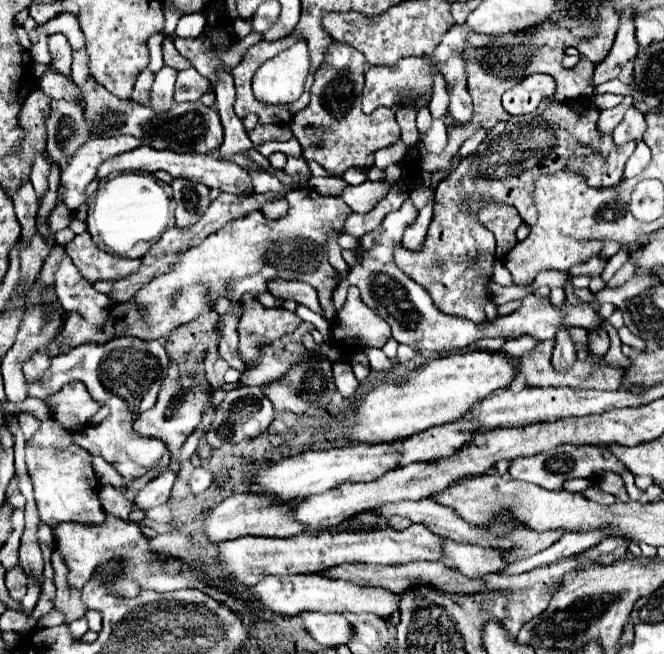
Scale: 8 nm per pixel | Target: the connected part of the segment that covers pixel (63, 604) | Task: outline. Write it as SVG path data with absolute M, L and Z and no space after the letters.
M52 553L52 567L56 571L54 583L56 583L56 589L58 589L56 599L54 599L54 607L66 615L66 623L72 623L74 619L84 617L86 607L80 601L80 591L68 587L68 579L66 579L68 577L68 567L62 561L64 559L62 559L60 553Z

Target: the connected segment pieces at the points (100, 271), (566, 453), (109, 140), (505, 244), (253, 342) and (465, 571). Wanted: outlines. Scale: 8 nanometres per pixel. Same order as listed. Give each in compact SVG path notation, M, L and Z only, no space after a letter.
M88 231L76 235L68 245L66 253L72 259L72 263L78 267L78 271L94 283L96 279L120 279L128 277L130 273L136 273L140 267L140 259L126 259L126 257L114 257L112 253L106 253L98 249L90 237Z
M560 445L558 449L550 449L550 453L538 453L534 457L518 457L510 461L508 471L512 479L522 479L544 489L562 489L562 483L566 479L574 479L574 477L596 479L596 467L598 467L598 477L606 471L612 471L618 475L626 471L626 465L608 447L586 447L586 445L584 447Z
M116 135L116 137L98 137L90 139L78 153L70 159L70 165L60 175L61 184L68 189L66 193L66 207L76 209L86 201L86 187L96 177L98 167L120 153L132 151L142 144L149 144L144 139L136 139L130 135Z
M474 201L472 209L476 211L476 217L480 219L480 223L494 233L496 257L502 259L518 243L516 229L522 225L518 211L510 205L484 203L484 201Z
M244 295L240 303L244 311L238 319L238 353L246 367L254 367L260 359L260 347L296 331L302 319L282 307L262 307L250 295Z
M444 541L444 565L460 569L462 575L472 579L482 579L488 573L498 573L506 569L506 561L500 549L462 545L454 541Z

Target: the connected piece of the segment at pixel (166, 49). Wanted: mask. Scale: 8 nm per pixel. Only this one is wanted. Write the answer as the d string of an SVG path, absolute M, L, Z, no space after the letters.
M166 36L166 39L164 39L162 49L165 65L172 67L172 69L182 71L182 69L188 69L188 67L192 65L188 59L184 59L184 57L182 57L182 55L176 51L173 39L171 39L169 36Z

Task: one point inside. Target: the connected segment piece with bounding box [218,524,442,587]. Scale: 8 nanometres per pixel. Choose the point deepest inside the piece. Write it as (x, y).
(251, 559)

